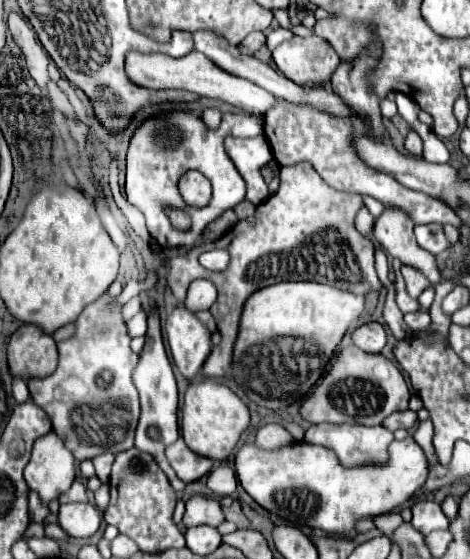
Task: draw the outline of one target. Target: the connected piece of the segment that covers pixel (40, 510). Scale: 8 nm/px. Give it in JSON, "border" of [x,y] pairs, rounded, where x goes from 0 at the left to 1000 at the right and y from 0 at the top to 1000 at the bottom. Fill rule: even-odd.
{"border":[[[66,882],[62,886],[62,928],[66,928],[66,936],[91,936],[91,928],[100,925],[100,918],[104,918],[100,903],[91,903],[83,896],[79,882]]]}

